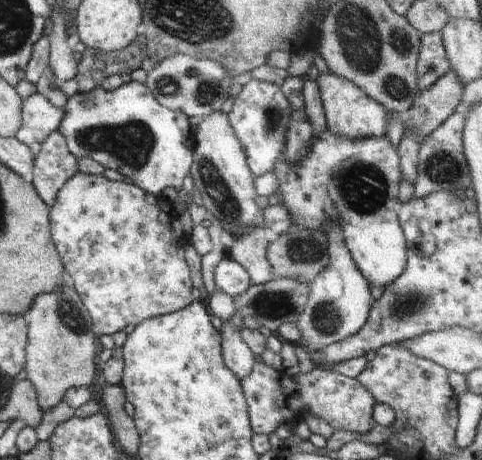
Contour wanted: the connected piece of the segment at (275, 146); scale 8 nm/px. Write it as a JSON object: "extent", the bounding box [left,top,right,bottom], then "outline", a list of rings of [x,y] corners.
{"extent":[226,78,293,179],"outline":[[[252,78],[240,89],[240,93],[232,101],[232,109],[226,115],[254,179],[274,172],[276,163],[283,155],[293,115],[293,109],[281,87]]]}

